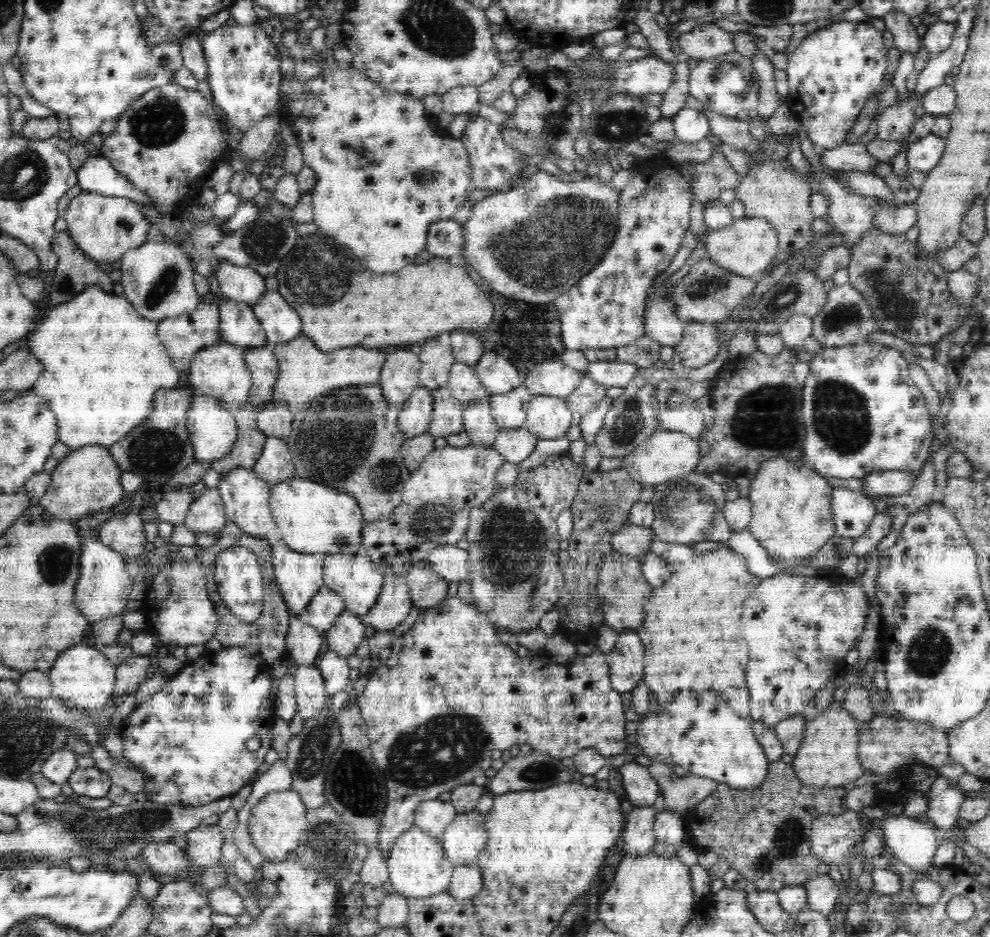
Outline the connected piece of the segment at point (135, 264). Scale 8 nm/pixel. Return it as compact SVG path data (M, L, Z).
M151 238L121 256L121 284L124 296L141 317L160 322L191 313L202 294L195 285L194 256L175 242Z

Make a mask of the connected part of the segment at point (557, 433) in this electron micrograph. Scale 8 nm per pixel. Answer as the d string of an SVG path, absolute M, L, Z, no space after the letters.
M534 395L530 400L526 428L537 439L559 439L572 426L572 412L561 397Z

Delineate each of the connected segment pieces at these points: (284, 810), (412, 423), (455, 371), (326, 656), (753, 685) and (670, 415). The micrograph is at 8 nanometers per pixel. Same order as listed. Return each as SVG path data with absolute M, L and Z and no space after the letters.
M291 788L288 790L269 792L263 796L251 810L247 827L254 847L268 861L283 862L289 853L299 847L303 830L307 827L306 805L300 794Z
M417 387L408 401L402 404L397 416L397 426L404 439L410 439L429 430L432 421L434 400L430 389Z
M457 362L452 366L446 387L452 392L456 401L464 406L488 397L476 370L465 363Z
M326 648L318 658L316 666L324 677L329 700L336 692L342 692L348 686L351 668L347 663L347 657L340 656Z
M793 569L761 579L760 584L756 586L754 592L750 594L746 599L746 602L744 602L744 606L742 606L744 638L746 638L748 646L750 646L749 661L745 668L745 675L746 682L748 682L749 699L751 702L751 720L760 721L764 723L766 727L772 727L774 729L778 722L783 721L785 718L802 715L802 712L806 707L813 705L816 692L818 692L820 688L824 688L824 686L829 684L830 676L841 675L841 673L847 669L844 657L848 654L848 651L857 646L857 643L861 640L864 626L866 626L867 616L868 596L862 588L862 584L858 580L850 578L848 580L842 580L842 576L840 576L838 582L832 582L832 580L820 580L820 576L818 575L800 576L800 574L796 574Z
M686 401L684 405L681 405L678 408L667 409L665 406L659 410L660 416L660 426L661 430L670 430L674 432L680 432L690 436L692 438L698 438L700 434L704 431L704 416L701 413L701 410L698 408L696 402Z

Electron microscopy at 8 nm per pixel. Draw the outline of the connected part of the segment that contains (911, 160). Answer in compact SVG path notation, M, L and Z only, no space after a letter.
M930 132L909 144L907 148L908 169L927 172L934 169L942 159L946 139Z

